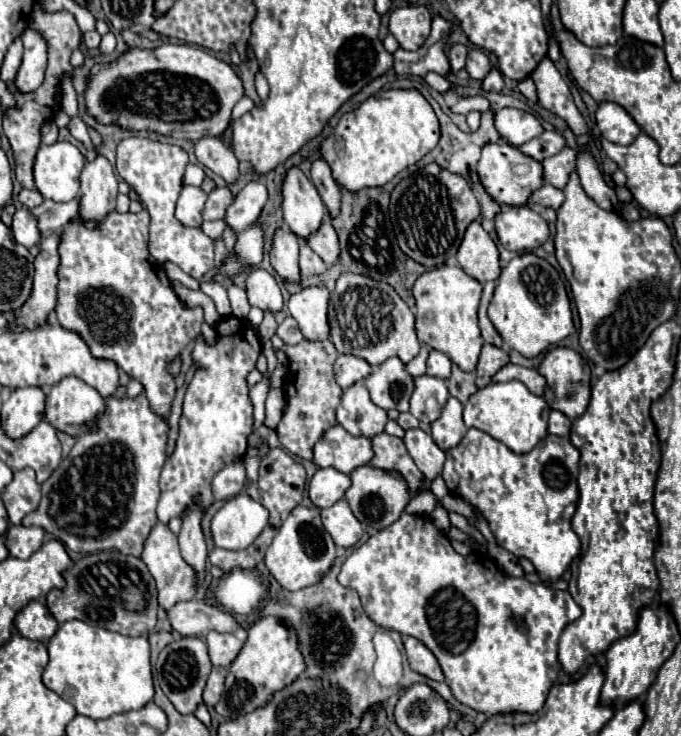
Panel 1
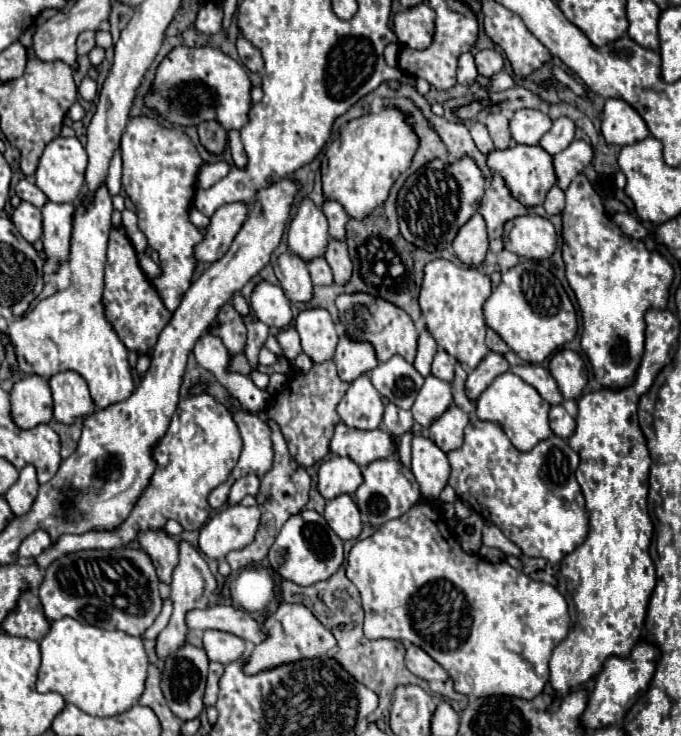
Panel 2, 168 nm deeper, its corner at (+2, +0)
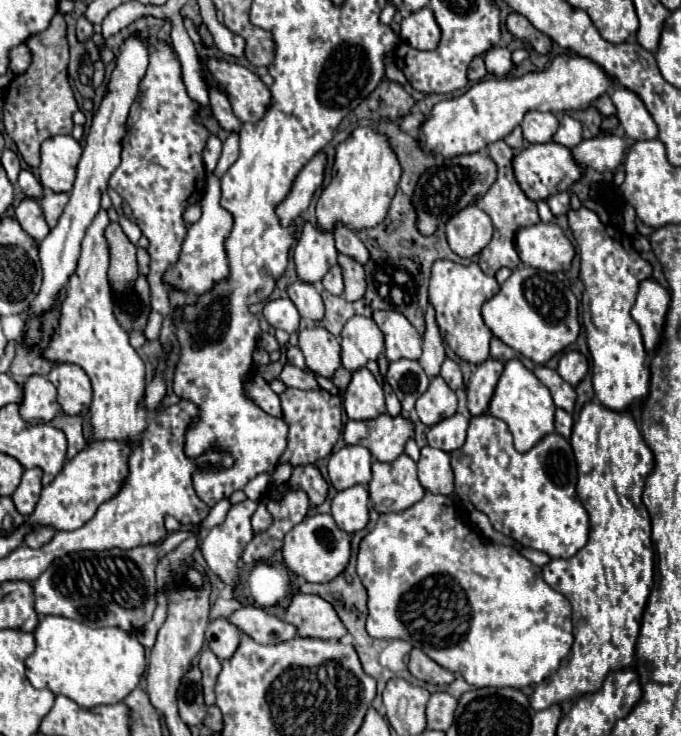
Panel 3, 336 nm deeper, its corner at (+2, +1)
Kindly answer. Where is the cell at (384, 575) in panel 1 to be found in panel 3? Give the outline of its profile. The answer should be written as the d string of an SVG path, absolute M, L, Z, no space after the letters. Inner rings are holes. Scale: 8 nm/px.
M425 493L421 501L417 501L413 507L381 515L375 529L369 531L361 543L357 553L357 575L361 583L367 589L367 633L375 639L403 639L411 643L413 647L421 649L425 655L429 655L433 661L437 661L441 667L449 669L455 675L461 675L469 685L473 687L533 687L539 685L543 679L551 677L557 669L561 659L569 653L573 645L573 625L571 625L571 603L557 591L553 591L543 579L541 579L541 567L533 565L525 557L519 555L517 549L501 545L501 543L489 543L481 537L481 533L461 517L459 505L453 501L453 497L445 495L433 495Z

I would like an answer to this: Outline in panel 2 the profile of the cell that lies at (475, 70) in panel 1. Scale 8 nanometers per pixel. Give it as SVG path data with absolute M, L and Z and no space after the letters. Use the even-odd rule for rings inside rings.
M481 50L475 54L475 62L477 62L477 70L481 76L491 78L493 74L497 74L503 68L503 56L497 50Z

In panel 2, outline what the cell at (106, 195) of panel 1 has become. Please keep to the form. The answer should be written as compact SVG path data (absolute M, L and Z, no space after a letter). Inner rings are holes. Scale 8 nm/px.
M101 186L95 192L91 204L77 202L71 252L67 260L71 268L69 288L41 300L25 318L15 318L5 330L7 338L15 346L17 364L25 376L37 374L43 378L51 378L57 372L75 370L89 384L91 400L97 408L107 408L109 404L127 400L135 390L133 372L127 360L129 350L119 340L113 326L107 322L105 306L101 300L111 214L113 206L107 186Z

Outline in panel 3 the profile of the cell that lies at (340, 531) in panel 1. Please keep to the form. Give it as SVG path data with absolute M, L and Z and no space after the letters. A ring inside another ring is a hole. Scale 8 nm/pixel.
M363 485L339 491L331 501L331 517L345 533L365 529L369 521L369 493Z

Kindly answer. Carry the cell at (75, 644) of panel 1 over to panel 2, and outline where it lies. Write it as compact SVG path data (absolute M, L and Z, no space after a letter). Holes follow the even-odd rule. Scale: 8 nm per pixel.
M61 618L51 622L39 646L41 666L37 672L37 692L57 692L65 702L75 704L91 716L121 714L137 704L145 690L149 660L141 638L121 630L103 630L73 618Z

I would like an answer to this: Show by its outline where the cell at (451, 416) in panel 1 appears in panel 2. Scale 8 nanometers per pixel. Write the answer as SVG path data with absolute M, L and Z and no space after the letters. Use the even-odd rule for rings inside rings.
M451 404L449 410L431 424L431 428L429 428L431 440L443 452L457 450L463 444L463 430L467 424L469 424L469 416L455 404Z

